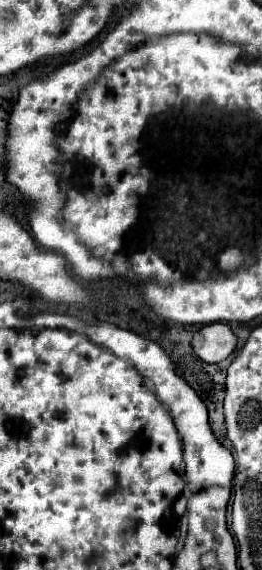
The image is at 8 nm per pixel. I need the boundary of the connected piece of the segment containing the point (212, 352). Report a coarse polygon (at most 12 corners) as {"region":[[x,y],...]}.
{"region":[[225,323],[203,325],[193,335],[195,355],[219,363],[235,351]]}

